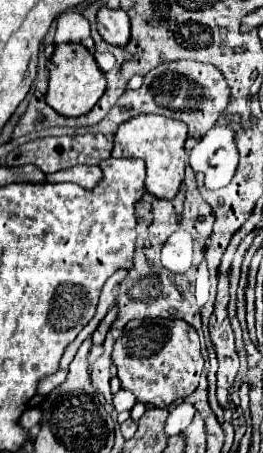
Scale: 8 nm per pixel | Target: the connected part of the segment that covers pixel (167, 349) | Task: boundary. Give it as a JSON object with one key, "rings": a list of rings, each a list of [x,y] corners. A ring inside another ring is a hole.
{"rings":[[[131,320],[121,338],[115,340],[111,354],[117,366],[121,388],[133,392],[139,402],[165,408],[175,400],[189,396],[199,382],[203,356],[199,350],[199,334],[183,320]]]}

